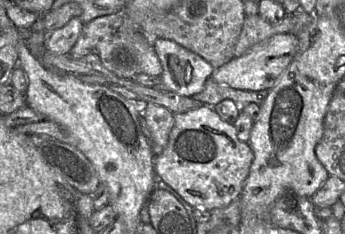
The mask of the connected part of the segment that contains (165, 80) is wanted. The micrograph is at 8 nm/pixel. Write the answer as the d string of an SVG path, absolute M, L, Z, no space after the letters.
M163 38L153 39L153 46L162 65L160 87L163 87L166 91L190 98L203 91L205 82L215 71L215 68L210 63L171 40Z

